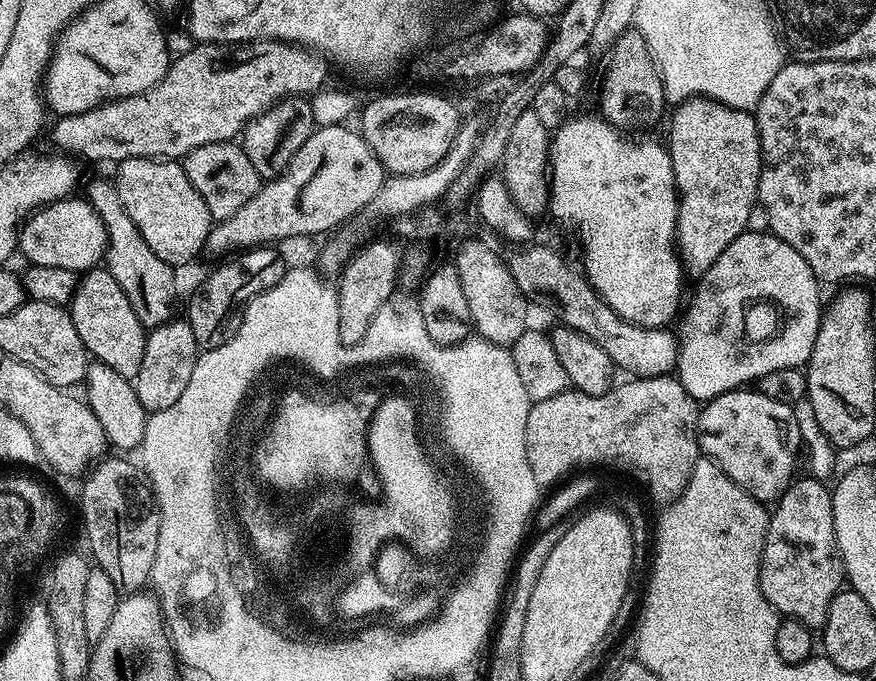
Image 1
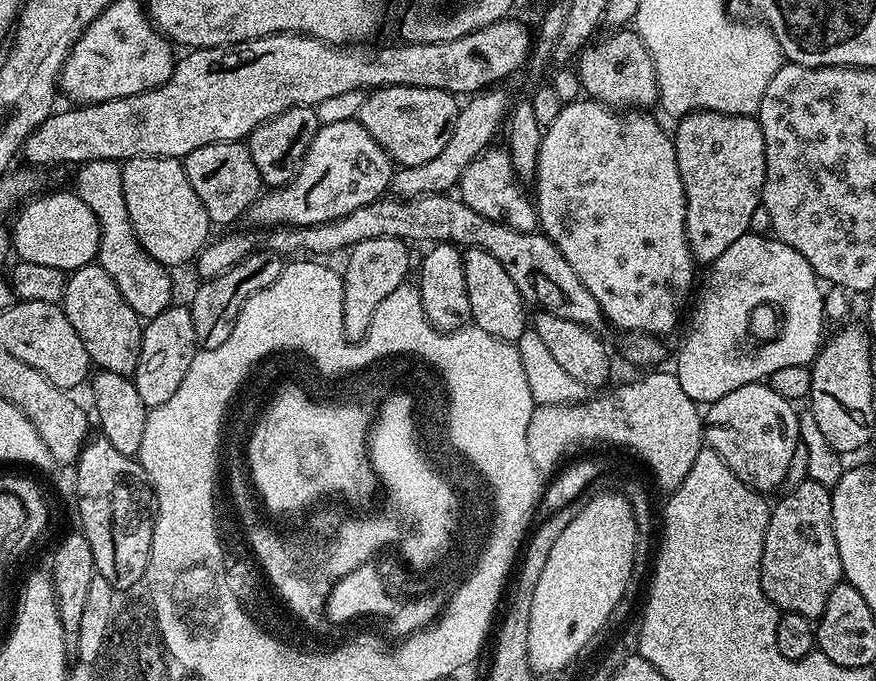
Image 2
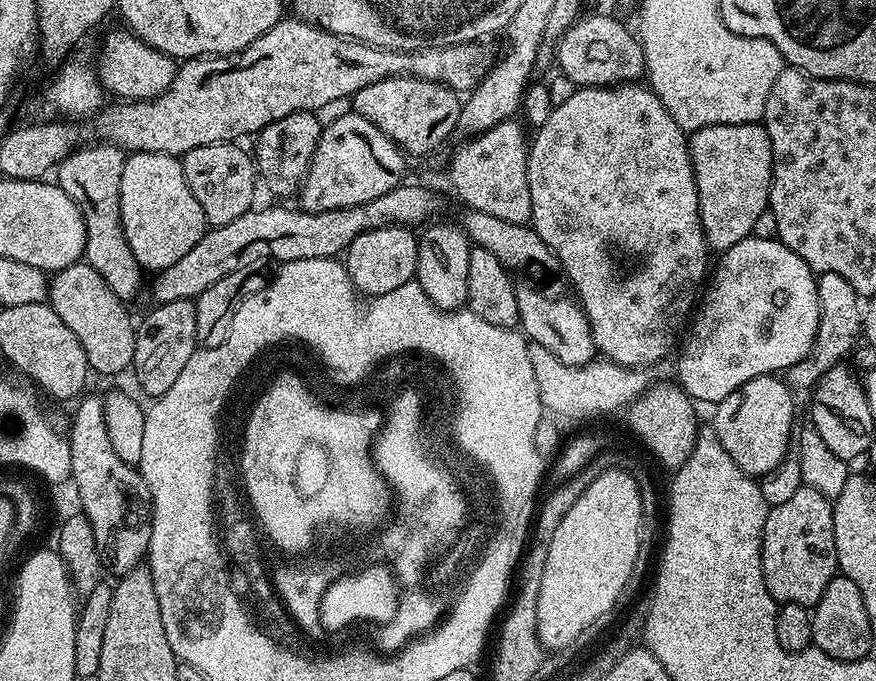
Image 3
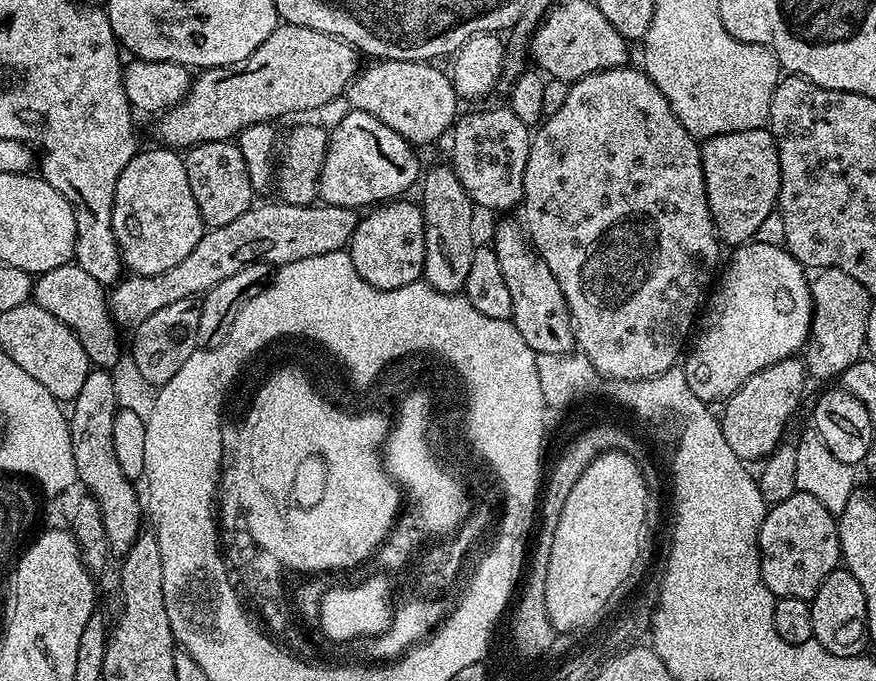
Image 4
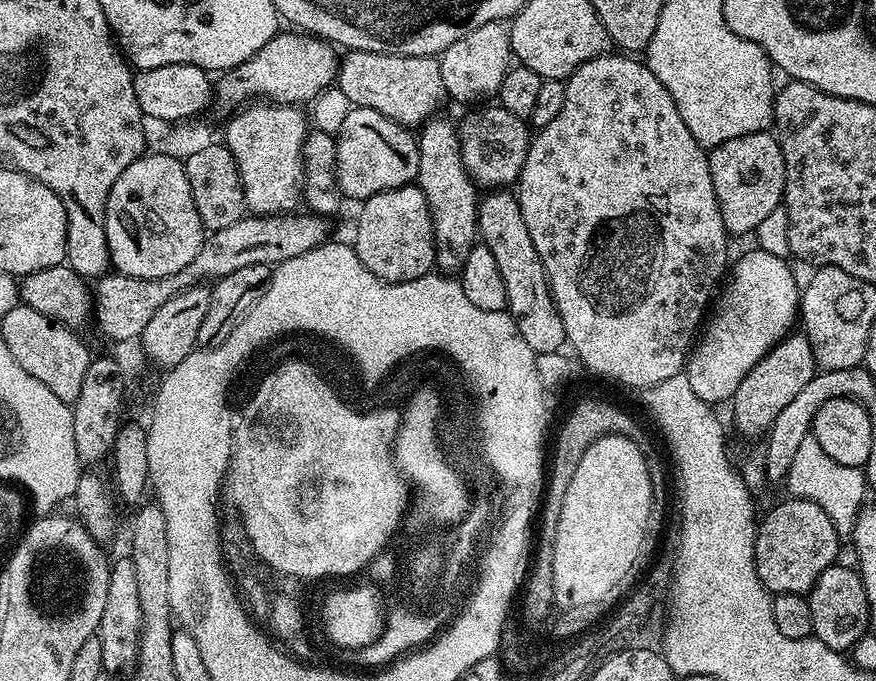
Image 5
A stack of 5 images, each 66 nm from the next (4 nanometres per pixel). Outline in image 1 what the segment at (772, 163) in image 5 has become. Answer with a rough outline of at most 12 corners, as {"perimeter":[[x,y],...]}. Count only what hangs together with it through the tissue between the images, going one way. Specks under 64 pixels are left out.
{"perimeter":[[707,96],[671,109],[674,248],[699,278],[748,227],[760,139]]}

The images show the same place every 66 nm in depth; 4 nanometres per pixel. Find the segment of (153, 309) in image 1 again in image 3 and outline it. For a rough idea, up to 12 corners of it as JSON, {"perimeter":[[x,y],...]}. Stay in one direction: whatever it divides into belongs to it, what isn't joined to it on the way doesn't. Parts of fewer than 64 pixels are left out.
{"perimeter":[[92,142],[55,183],[79,206],[83,259],[125,302],[142,271],[120,224],[123,148]]}

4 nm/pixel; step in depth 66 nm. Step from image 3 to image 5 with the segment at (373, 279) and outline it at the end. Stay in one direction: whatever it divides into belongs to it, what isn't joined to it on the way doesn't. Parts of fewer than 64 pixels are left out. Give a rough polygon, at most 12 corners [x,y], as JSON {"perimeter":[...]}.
{"perimeter":[[415,184],[359,205],[354,247],[385,284],[436,268]]}

